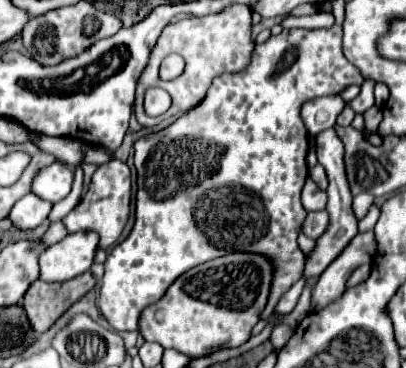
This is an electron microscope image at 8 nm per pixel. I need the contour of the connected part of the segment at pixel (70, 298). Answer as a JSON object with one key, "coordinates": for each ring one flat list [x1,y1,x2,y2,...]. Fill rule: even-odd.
{"coordinates":[[87,271,67,283,35,281,25,295,25,311,37,333,45,333,51,325,83,295,95,287,95,277]]}

